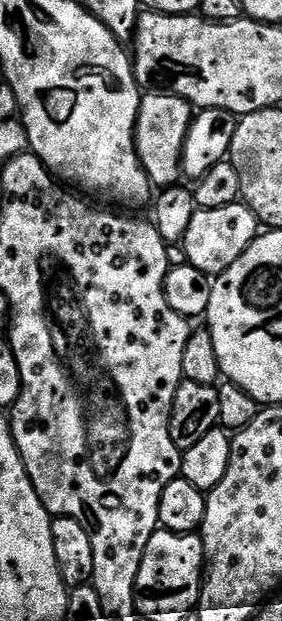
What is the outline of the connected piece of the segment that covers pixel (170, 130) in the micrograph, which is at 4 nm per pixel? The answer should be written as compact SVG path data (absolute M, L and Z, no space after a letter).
M165 93L143 94L134 130L140 165L155 188L173 187L183 178L182 150L190 132L192 108L186 100Z

